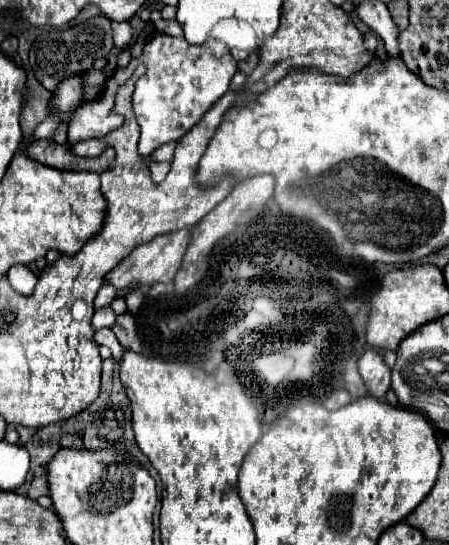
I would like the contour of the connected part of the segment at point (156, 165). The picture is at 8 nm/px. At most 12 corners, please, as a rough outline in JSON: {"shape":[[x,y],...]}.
{"shape":[[150,161],[150,173],[160,183],[170,171],[170,163]]}

